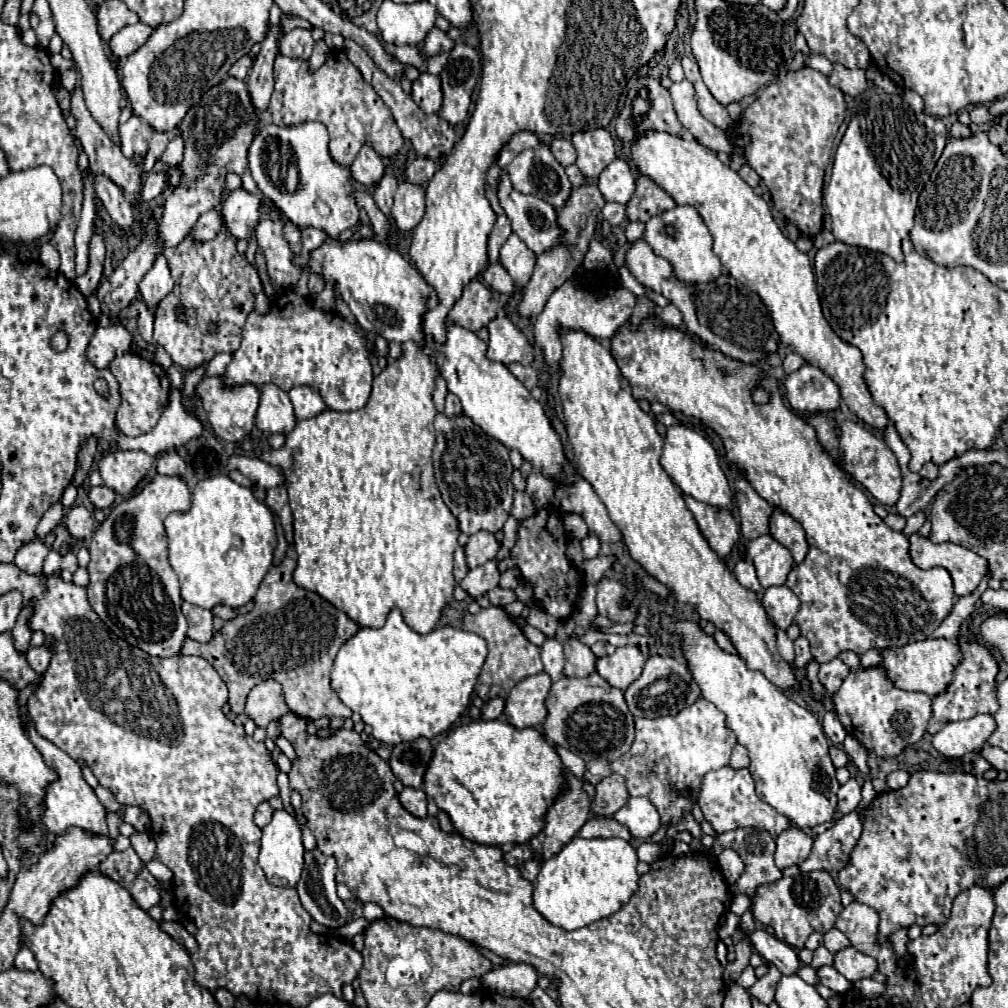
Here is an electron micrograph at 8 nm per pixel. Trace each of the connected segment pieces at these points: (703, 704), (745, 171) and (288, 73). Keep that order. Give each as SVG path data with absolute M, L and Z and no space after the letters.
M700 697L676 717L666 715L660 719L638 719L636 739L630 751L612 761L612 771L626 777L630 797L648 797L660 811L662 821L674 825L686 811L692 809L692 803L686 803L682 791L688 789L696 797L702 777L712 769L728 765L734 745L736 737L728 731L724 713L714 703Z
M742 165L740 167L740 171L738 171L738 175L750 185L750 187L756 187L758 183L760 183L760 177L758 177L758 173L750 167L750 165Z
M332 51L316 73L308 73L304 59L278 53L274 63L274 93L268 111L276 125L298 125L304 121L324 123L330 133L330 155L344 167L354 161L364 145L370 145L380 157L390 159L398 155L406 143L392 119L392 111L384 107L384 101L376 95L372 85L362 79L344 51Z

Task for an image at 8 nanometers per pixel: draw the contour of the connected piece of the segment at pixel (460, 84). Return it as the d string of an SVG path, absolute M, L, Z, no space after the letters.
M456 43L448 55L444 71L440 73L444 103L438 115L450 125L458 125L468 117L472 91L480 79L480 73L482 63L476 49L466 43Z

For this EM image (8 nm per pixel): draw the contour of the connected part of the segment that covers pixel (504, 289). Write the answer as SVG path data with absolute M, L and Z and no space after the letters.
M488 265L482 273L482 279L490 289L494 289L498 293L510 295L514 291L514 283L502 265Z

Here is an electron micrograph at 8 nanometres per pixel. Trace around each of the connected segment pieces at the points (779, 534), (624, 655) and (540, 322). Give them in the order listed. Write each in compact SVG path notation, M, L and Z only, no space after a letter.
M774 509L770 523L772 523L770 535L778 543L788 547L788 551L792 551L792 557L796 563L804 561L804 557L808 553L808 543L806 543L806 535L804 535L804 529L800 527L800 523L778 509Z
M624 645L618 647L612 655L600 657L596 661L596 671L612 685L622 691L628 689L630 683L634 683L642 669L644 669L646 657L640 653L638 647L634 645Z
M566 281L560 289L556 289L550 299L546 301L544 311L536 317L534 323L534 337L536 337L536 345L544 351L544 357L550 365L550 375L554 377L554 371L558 367L558 361L562 359L562 335L560 329L566 331L584 331L590 337L600 337L600 339L610 339L616 329L620 325L624 325L634 309L636 297L632 291L624 289L624 287L596 287L594 291L580 287L576 281Z

